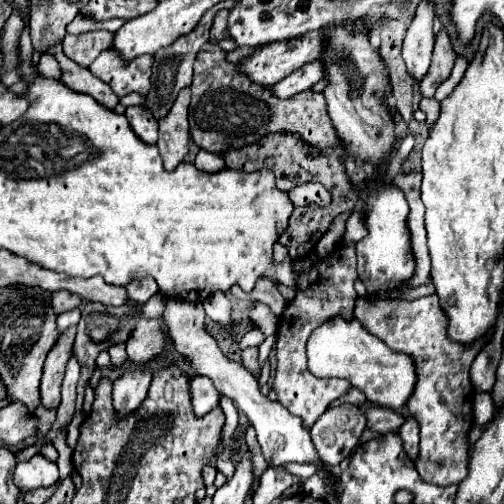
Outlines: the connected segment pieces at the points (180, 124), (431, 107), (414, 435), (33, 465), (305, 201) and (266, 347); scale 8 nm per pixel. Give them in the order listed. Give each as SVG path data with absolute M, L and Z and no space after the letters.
M184 88L172 106L168 118L160 120L160 136L158 150L164 160L164 168L172 172L178 164L186 160L188 144L190 144L190 126L188 126L188 104L190 104L190 88Z
M434 98L432 100L420 100L420 110L424 110L428 114L426 126L428 126L428 130L432 130L432 126L436 124L436 120L440 116L440 102L436 102Z
M406 416L406 422L400 426L400 438L404 440L404 450L406 454L416 460L416 452L418 452L418 442L420 442L420 426L418 420L414 416Z
M40 454L32 456L28 462L16 464L16 470L14 470L14 484L22 492L42 488L42 486L48 488L48 486L56 484L56 480L58 480L56 462L40 456Z
M308 182L300 184L290 194L290 200L294 206L308 206L308 204L325 206L331 202L331 194L319 182Z
M268 336L268 338L258 347L258 363L260 370L262 370L264 363L267 361L268 356L270 356L270 350L274 348L274 344L276 344L276 336Z

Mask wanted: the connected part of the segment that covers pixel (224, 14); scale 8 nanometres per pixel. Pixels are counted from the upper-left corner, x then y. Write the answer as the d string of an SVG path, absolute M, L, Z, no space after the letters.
M220 10L220 12L216 14L216 18L214 18L214 24L212 24L212 32L210 32L210 40L212 40L212 42L228 36L226 20L228 20L228 10Z

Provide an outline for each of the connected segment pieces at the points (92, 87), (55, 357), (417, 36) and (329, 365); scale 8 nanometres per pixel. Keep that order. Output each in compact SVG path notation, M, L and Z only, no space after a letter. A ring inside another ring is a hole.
M62 40L56 42L56 44L52 44L52 46L48 46L48 54L52 54L58 60L60 70L62 70L62 78L60 80L70 90L92 96L98 104L102 104L108 110L114 110L120 104L120 98L108 88L108 84L104 84L102 80L98 80L96 76L92 76L92 72L88 68L72 62L70 58L64 56L64 52L62 52Z
M76 326L68 328L68 332L64 336L60 336L58 344L52 348L52 352L48 354L48 358L44 362L40 394L42 394L42 406L48 410L56 410L60 404L60 386L64 380L66 362L72 354L74 334L76 334Z
M422 2L414 14L414 20L402 44L402 58L406 62L406 72L418 82L426 76L430 68L430 58L434 48L432 22L434 22L432 6L428 2Z
M340 316L326 320L310 334L308 368L318 378L344 378L354 388L362 390L368 402L392 410L400 410L406 404L416 384L416 368L406 354L390 350L382 340L368 334L358 320L346 320ZM352 342L356 344L352 346Z

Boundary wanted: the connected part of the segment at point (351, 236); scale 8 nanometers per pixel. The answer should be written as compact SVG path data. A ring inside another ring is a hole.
M352 212L348 222L346 222L346 234L342 240L346 240L348 244L356 244L360 242L364 236L368 234L366 226L364 226L364 212Z

